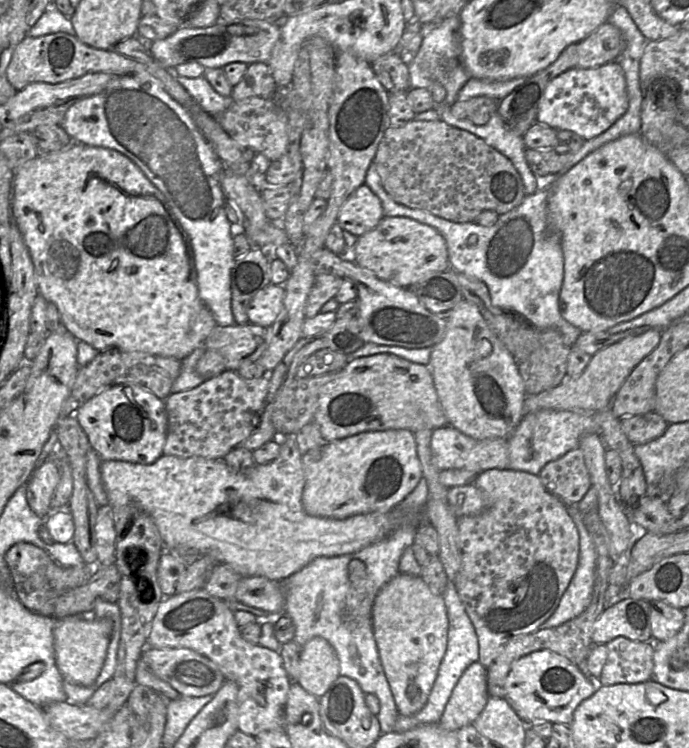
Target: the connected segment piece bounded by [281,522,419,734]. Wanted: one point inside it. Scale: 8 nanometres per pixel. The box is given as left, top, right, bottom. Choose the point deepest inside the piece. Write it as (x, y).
(325, 599)

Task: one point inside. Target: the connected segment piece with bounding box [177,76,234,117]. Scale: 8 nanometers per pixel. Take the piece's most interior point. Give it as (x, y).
(201, 91)

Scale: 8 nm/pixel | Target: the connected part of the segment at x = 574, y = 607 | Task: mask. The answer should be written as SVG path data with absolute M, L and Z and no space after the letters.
M576 505L567 506L579 534L579 557L575 572L553 614L538 629L559 626L580 615L589 605L596 569L596 550Z

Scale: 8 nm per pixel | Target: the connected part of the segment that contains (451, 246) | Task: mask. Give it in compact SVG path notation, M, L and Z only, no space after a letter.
M374 161L367 170L364 185L367 185L380 199L384 217L408 217L435 228L446 240L449 269L484 282L495 307L515 313L537 329L557 328L563 336L564 343L570 347L583 333L579 328L567 322L560 314L559 294L564 278L564 256L559 233L550 231L548 228L547 203L549 192L546 185L542 185L534 194L526 195L519 206L499 215L498 221L493 226L483 226L475 222L457 223L435 216L429 211L409 208L395 202L383 188Z

